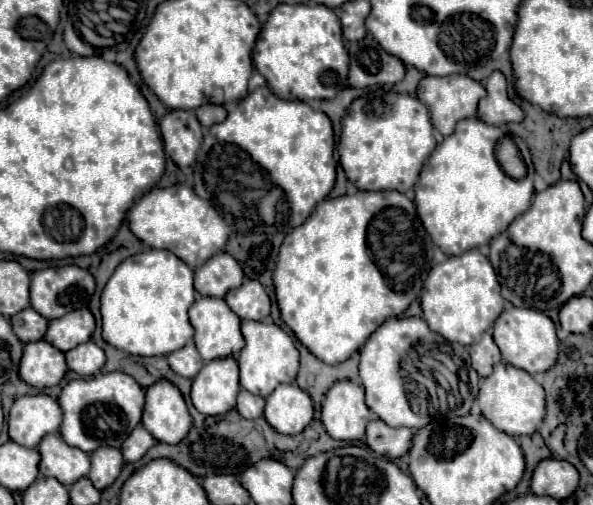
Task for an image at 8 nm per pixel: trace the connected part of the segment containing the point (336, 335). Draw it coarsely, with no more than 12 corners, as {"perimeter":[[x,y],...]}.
{"perimeter":[[398,191],[326,199],[274,271],[282,319],[324,363],[346,361],[418,285],[374,265],[374,213]]}

